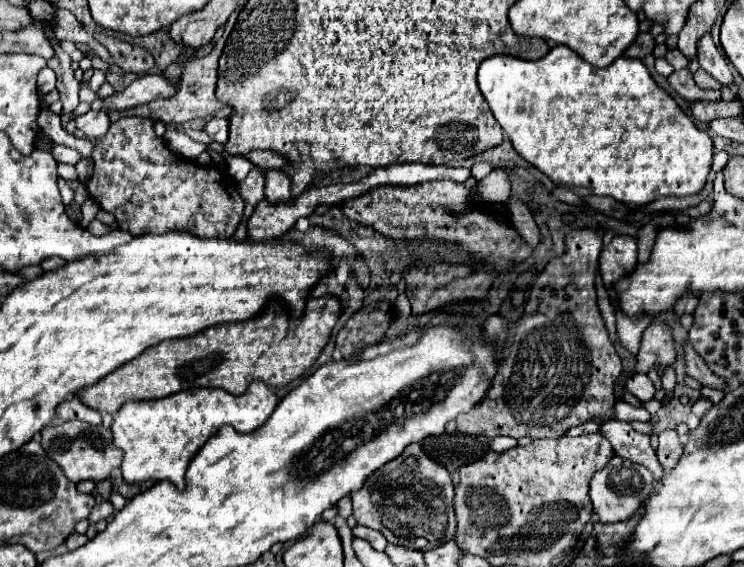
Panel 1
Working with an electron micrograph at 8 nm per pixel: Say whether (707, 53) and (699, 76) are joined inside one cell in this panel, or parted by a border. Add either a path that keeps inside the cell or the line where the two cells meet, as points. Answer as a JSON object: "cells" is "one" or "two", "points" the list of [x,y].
{"cells":"two","points":[[700,68],[707,71],[723,86]]}

